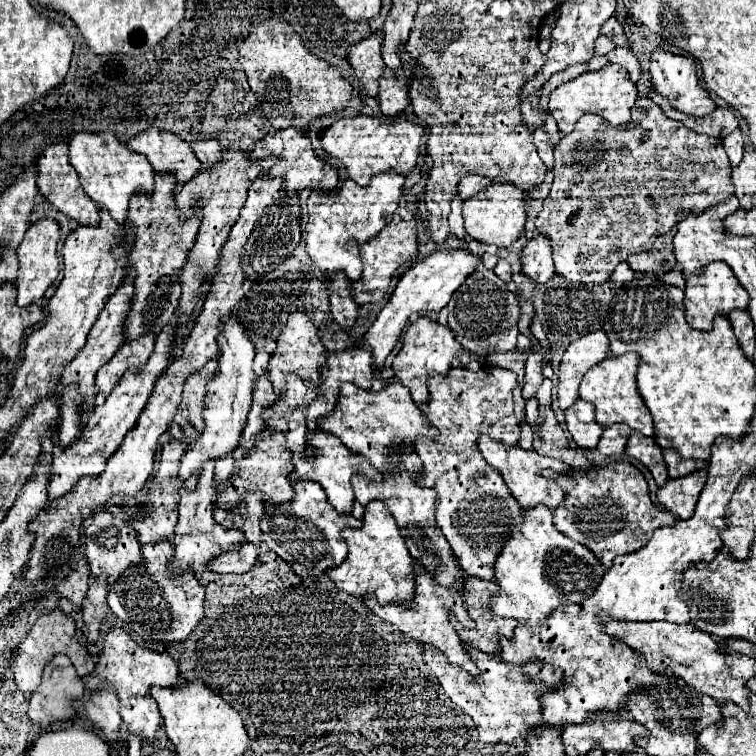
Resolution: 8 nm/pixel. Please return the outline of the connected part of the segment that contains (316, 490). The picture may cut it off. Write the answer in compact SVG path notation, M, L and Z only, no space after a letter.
M299 481L293 485L295 495L281 505L267 505L261 519L261 531L267 547L283 561L291 563L293 571L303 577L315 567L315 577L341 565L347 557L347 543L341 537L341 529L351 527L351 517L335 513L329 505L323 487L317 481Z

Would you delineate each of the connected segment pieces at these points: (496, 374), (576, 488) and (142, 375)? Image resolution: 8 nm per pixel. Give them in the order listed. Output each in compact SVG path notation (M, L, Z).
M483 367L477 373L469 369L451 369L445 379L439 375L431 375L429 405L423 407L423 413L429 419L429 423L439 429L439 437L437 439L419 437L419 441L415 441L415 453L423 461L423 475L417 479L417 483L423 487L433 487L437 491L439 503L435 507L435 519L443 535L447 537L461 569L467 575L477 577L481 581L495 581L495 557L499 557L503 541L507 541L513 529L523 523L521 505L515 501L515 497L511 497L511 491L507 489L501 473L495 467L491 467L477 449L479 435L491 435L493 439L499 439L505 445L513 445L519 441L519 425L513 413L513 397L511 397L515 381L517 373L503 367Z
M627 461L597 465L591 471L573 471L565 487L565 503L553 513L555 527L569 539L585 545L595 553L605 569L615 557L641 549L655 529L675 525L675 517L649 497L649 487L643 473Z
M171 321L157 335L155 351L153 351L151 359L147 361L147 365L141 367L141 369L129 369L123 375L123 379L119 381L119 385L105 399L105 403L103 405L95 405L87 425L83 427L83 433L81 433L79 441L75 441L67 449L63 449L53 459L53 463L51 463L51 483L49 483L49 501L55 501L55 499L71 493L71 489L75 489L75 481L79 481L79 477L83 477L83 475L97 477L99 473L103 473L107 459L123 443L123 437L127 435L127 431L135 427L139 413L143 411L143 407L147 405L147 399L151 397L155 381L167 369L171 353L173 353L173 337L175 337L175 321Z

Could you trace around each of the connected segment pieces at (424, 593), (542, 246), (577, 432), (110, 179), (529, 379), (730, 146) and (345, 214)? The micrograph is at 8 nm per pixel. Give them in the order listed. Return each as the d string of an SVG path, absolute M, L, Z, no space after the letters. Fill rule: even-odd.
M419 573L415 577L415 583L417 583L417 591L415 591L415 597L411 603L405 603L405 605L397 605L397 603L389 603L389 605L379 605L375 603L375 597L367 597L365 603L369 605L369 609L381 617L383 621L389 621L393 623L399 631L403 631L405 635L409 635L411 639L417 639L421 641L425 647L431 645L431 647L437 647L439 651L443 651L447 655L447 659L463 669L467 669L471 675L475 675L479 669L475 667L473 659L469 657L469 653L465 651L465 645L461 641L461 637L457 635L453 623L451 623L451 617L455 617L457 621L461 621L463 625L471 625L471 619L467 615L467 609L463 607L463 601L459 597L459 593L455 589L445 589L441 585L435 583L435 579L427 573Z
M537 235L527 241L521 251L523 275L531 281L549 281L555 275L551 259L551 241L545 235Z
M577 401L565 411L565 423L573 441L583 449L593 449L599 443L603 427L595 421L595 407L587 401Z
M111 131L73 133L69 141L69 163L79 173L81 187L87 191L87 195L97 203L97 207L107 209L119 225L125 225L127 203L131 195L139 191L145 195L153 193L155 171L151 169L151 163L147 161L147 157L139 153L131 153L131 149L121 145Z
M533 351L527 359L525 365L524 386L522 396L525 400L529 397L535 397L535 391L539 389L539 385L543 383L543 373L541 373L541 351Z
M737 129L731 135L727 135L727 139L723 139L723 147L725 147L725 153L727 153L729 161L731 161L731 167L737 167L741 157L743 157L743 151L745 151L741 131Z
M381 173L381 175L375 175L371 179L371 185L367 185L367 187L361 187L355 181L347 179L329 197L323 197L315 203L313 203L313 199L309 199L305 249L311 257L311 261L327 277L341 271L347 275L349 281L359 281L361 269L363 269L361 257L359 257L359 243L365 243L371 237L375 237L393 217L397 203L401 199L403 183L405 183L405 177L399 173Z

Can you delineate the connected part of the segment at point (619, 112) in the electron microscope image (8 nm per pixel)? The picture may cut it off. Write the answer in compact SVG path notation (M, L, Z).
M605 65L599 71L587 71L579 77L559 85L549 95L549 111L557 121L557 127L563 135L571 133L575 123L585 113L597 113L603 119L607 119L615 127L623 127L631 119L631 107L637 101L637 89L635 83L631 83L619 65Z

